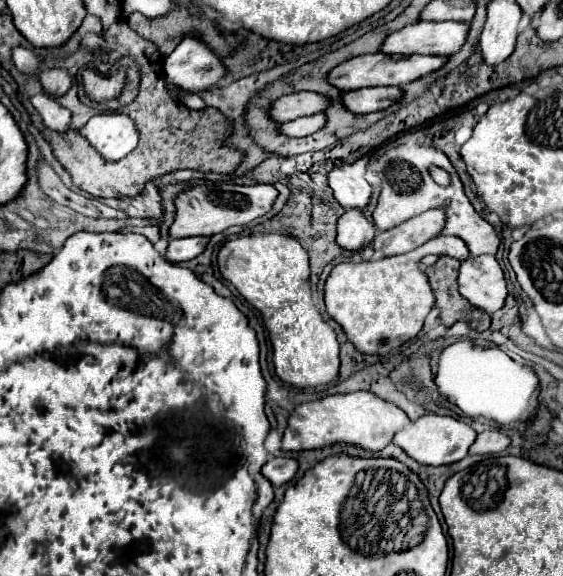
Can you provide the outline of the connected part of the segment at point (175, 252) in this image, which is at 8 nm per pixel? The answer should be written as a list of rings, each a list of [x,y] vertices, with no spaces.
[[[187,237],[187,239],[171,239],[167,247],[167,259],[173,263],[185,263],[195,259],[205,251],[209,237]]]

